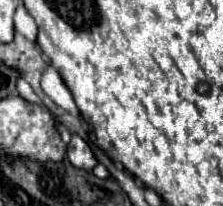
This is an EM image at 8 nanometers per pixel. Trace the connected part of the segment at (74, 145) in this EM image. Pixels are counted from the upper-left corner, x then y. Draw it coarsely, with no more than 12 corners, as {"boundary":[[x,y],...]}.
{"boundary":[[78,134],[68,144],[68,160],[82,170],[98,164]]}

